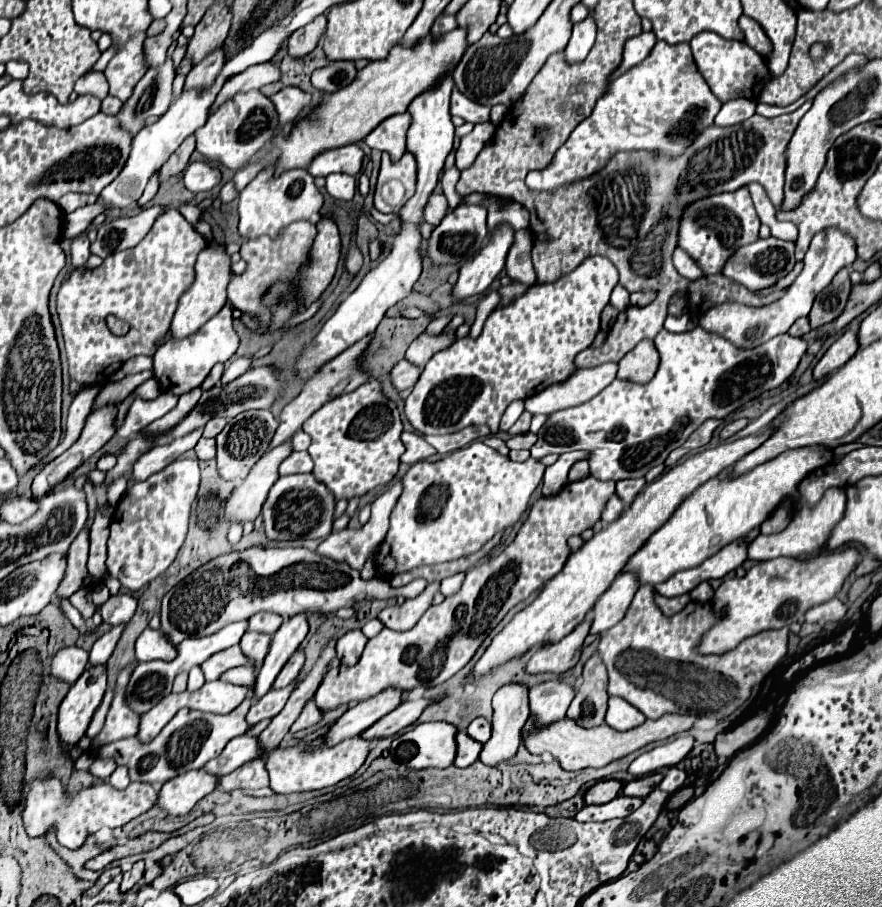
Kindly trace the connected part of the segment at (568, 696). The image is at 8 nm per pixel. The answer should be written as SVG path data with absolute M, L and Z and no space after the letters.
M556 680L530 688L530 714L534 716L534 726L544 728L552 722L564 720L572 698L574 688Z

